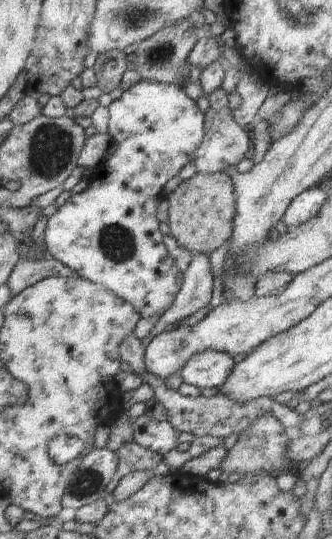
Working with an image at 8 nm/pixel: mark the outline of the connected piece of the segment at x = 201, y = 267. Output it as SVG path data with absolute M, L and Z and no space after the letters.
M210 254L192 256L189 267L183 273L181 288L171 306L159 317L154 333L162 333L178 323L182 324L185 318L209 305L214 282L209 256Z

